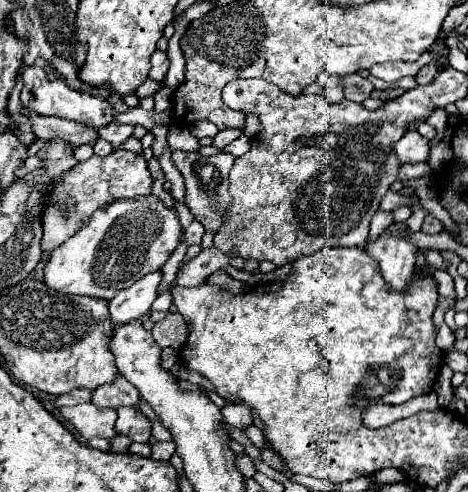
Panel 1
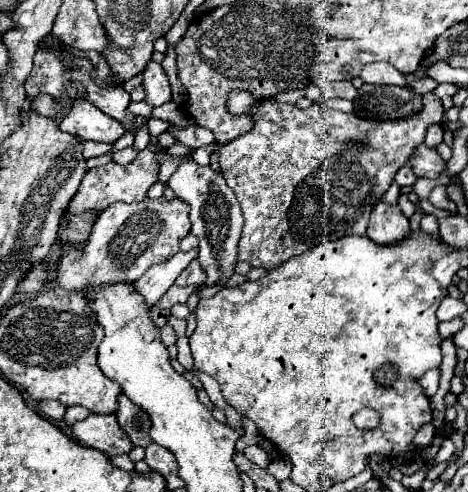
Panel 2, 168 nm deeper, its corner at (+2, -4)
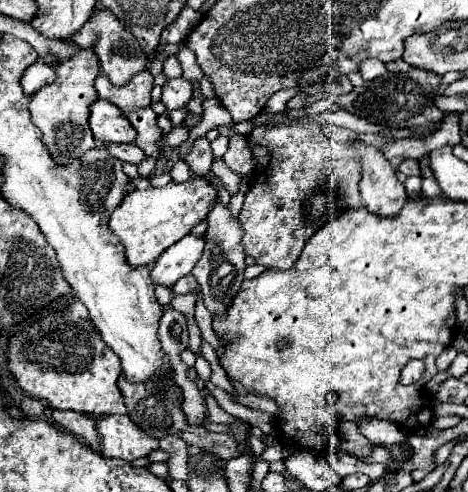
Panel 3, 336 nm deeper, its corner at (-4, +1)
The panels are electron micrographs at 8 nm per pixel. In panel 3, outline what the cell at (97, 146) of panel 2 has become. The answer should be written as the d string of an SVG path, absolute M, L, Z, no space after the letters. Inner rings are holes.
M110 143L110 145L104 145L104 147L106 147L106 151L108 151L112 157L116 157L116 159L120 159L120 161L130 161L130 163L138 165L138 163L144 159L142 149L138 149L138 145L134 145L134 143L126 143L126 145Z

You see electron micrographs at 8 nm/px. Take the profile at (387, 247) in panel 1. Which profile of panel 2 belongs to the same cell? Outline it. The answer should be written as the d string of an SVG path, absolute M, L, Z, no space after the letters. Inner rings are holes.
M378 200L368 220L368 238L376 244L390 244L404 238L408 232L408 218L400 212L398 204L386 204L384 200Z

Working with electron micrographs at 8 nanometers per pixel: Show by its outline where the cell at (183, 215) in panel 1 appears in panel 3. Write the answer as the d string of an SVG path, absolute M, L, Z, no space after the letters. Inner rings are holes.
M179 160L170 170L173 181L176 183L185 182L190 178L190 169L183 160Z

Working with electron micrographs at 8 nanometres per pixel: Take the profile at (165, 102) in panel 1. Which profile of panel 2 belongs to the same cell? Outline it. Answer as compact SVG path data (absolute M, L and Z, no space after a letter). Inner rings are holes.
M150 62L144 70L144 88L146 88L146 102L150 106L162 106L164 102L172 100L172 90L166 72L158 62Z

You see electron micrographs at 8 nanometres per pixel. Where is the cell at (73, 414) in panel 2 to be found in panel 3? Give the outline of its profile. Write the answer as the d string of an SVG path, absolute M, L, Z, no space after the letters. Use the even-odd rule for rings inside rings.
M52 411L52 417L56 419L58 425L62 425L66 431L76 435L82 443L90 445L92 449L100 451L100 441L98 441L98 431L94 427L94 419L86 417L84 413L70 413L70 411Z

